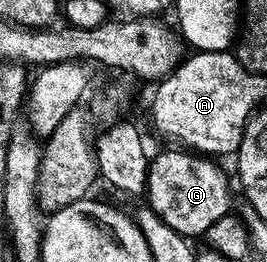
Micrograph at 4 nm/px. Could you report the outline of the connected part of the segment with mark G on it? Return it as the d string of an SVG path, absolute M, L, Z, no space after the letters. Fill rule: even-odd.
M185 148L177 149L154 153L150 157L145 194L147 205L159 220L163 220L163 224L167 224L167 228L175 228L175 232L193 240L196 234L197 237L204 236L215 220L230 213L229 178L213 163L216 161L212 157Z

